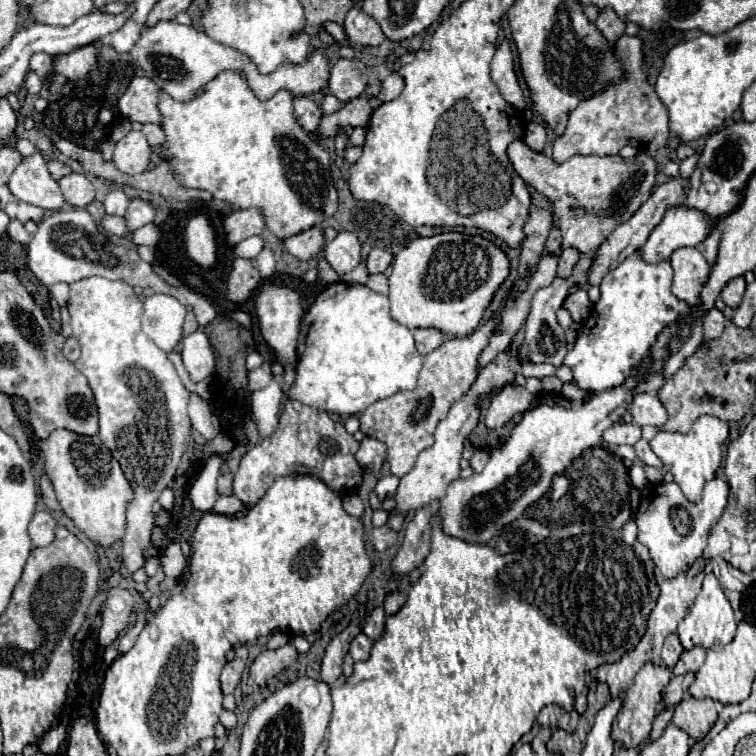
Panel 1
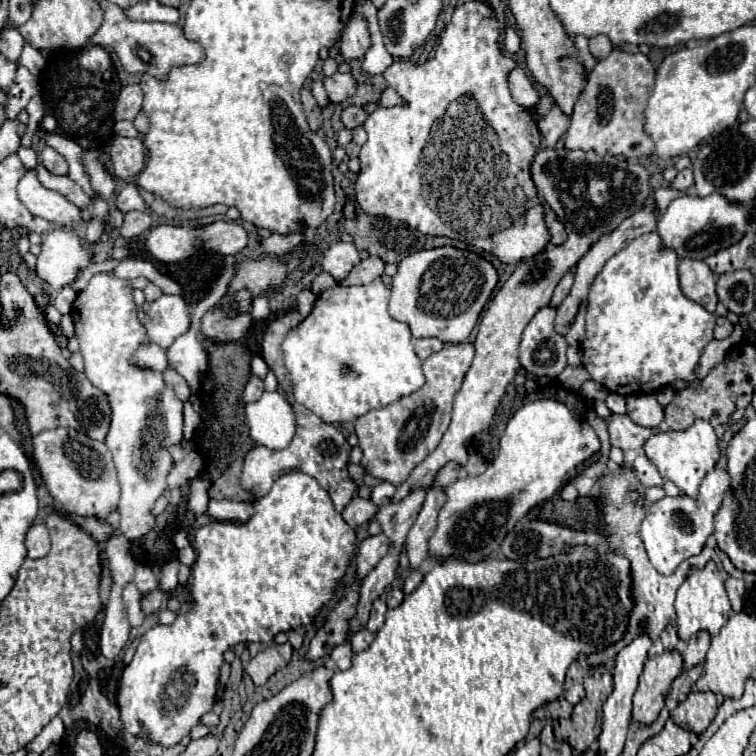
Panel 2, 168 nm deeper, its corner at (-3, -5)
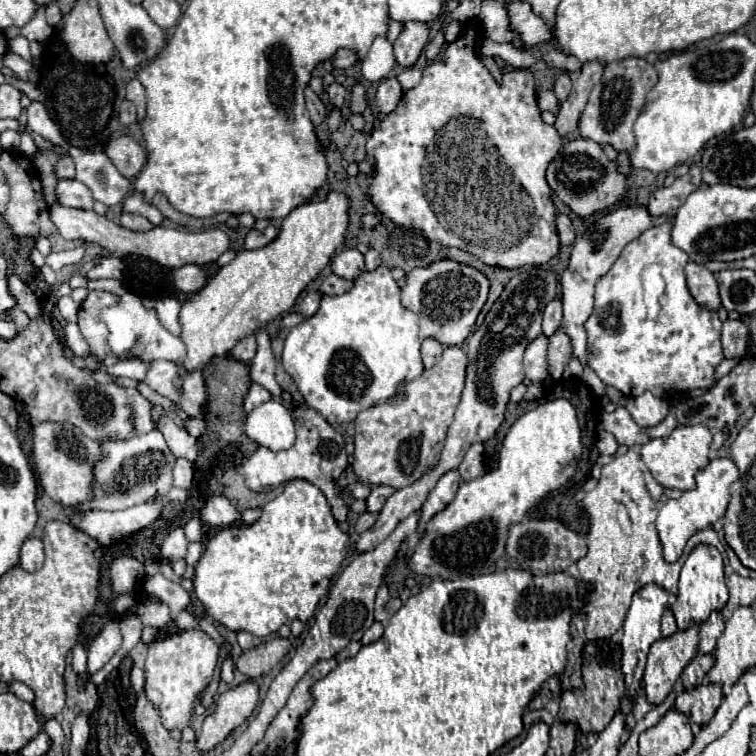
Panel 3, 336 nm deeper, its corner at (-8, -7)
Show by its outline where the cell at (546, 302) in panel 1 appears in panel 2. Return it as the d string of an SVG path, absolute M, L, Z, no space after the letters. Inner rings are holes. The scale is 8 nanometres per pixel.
M542 307L526 325L520 343L520 365L534 377L558 377L566 363L568 343L564 335L554 329L556 309Z

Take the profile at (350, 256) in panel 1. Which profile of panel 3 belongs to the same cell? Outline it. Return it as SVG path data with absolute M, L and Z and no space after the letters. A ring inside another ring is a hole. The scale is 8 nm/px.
M343 249L341 253L337 253L331 261L331 271L343 279L355 281L363 271L365 271L365 263L363 263L363 255L357 249Z

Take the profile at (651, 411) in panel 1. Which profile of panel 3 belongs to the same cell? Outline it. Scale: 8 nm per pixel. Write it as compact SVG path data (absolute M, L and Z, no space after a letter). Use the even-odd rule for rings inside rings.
M645 391L639 397L631 397L625 405L625 409L631 413L633 421L641 427L653 427L661 423L669 413L669 403L665 399L655 397L653 393Z

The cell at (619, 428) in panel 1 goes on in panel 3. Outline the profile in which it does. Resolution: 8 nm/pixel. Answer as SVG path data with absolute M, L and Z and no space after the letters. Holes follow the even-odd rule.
M617 407L613 413L603 413L601 415L601 423L599 427L609 431L619 445L627 445L627 447L633 447L633 445L643 445L647 443L647 439L655 439L655 437L667 437L671 435L671 431L677 427L677 419L675 419L675 413L671 411L663 423L655 425L655 427L639 427L631 415L627 413L625 407Z

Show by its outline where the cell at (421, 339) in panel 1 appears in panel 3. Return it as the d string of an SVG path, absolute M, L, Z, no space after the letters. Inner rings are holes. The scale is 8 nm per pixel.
M425 339L423 345L421 345L421 357L423 357L423 365L425 369L433 367L439 359L441 359L441 353L443 353L443 345L435 339Z

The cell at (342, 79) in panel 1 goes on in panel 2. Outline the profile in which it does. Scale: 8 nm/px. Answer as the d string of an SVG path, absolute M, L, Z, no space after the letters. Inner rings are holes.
M334 73L326 77L324 87L332 103L342 103L356 93L356 79L352 77L352 73Z

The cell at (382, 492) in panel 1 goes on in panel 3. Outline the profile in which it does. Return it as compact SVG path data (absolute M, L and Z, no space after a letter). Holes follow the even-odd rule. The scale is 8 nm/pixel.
M385 485L373 487L373 489L371 489L371 495L365 499L365 503L367 503L367 511L371 511L371 513L379 513L381 507L383 507L383 503L387 501L387 497L389 497L393 491L395 491L393 487L385 487Z

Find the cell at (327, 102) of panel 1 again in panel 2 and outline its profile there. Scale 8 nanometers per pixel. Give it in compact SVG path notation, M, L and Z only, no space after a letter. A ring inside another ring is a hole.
M314 81L312 83L312 95L314 95L314 99L318 101L320 107L328 107L330 105L330 99L328 99L328 93L326 93L322 81Z

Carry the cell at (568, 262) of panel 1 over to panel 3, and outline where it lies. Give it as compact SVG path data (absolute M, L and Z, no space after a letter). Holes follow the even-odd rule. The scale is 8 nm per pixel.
M553 299L543 313L543 335L551 337L559 329L559 319L563 317L563 309L559 307L559 299Z

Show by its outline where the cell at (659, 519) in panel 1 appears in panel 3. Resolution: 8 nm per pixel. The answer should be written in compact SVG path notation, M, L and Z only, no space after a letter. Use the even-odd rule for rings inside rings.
M715 457L695 473L695 489L683 491L679 499L669 499L665 505L661 505L657 515L657 531L663 543L663 555L669 563L681 557L685 543L691 535L695 535L695 531L711 527L719 517L725 515L725 509L729 505L729 485L735 479L739 479L737 465L727 457Z

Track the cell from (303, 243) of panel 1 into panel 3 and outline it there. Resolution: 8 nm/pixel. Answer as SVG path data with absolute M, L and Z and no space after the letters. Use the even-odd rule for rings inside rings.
M267 225L263 231L257 229L249 229L247 237L245 237L245 249L259 249L265 247L267 243L271 243L271 239L275 239L275 235L279 233L277 225Z

